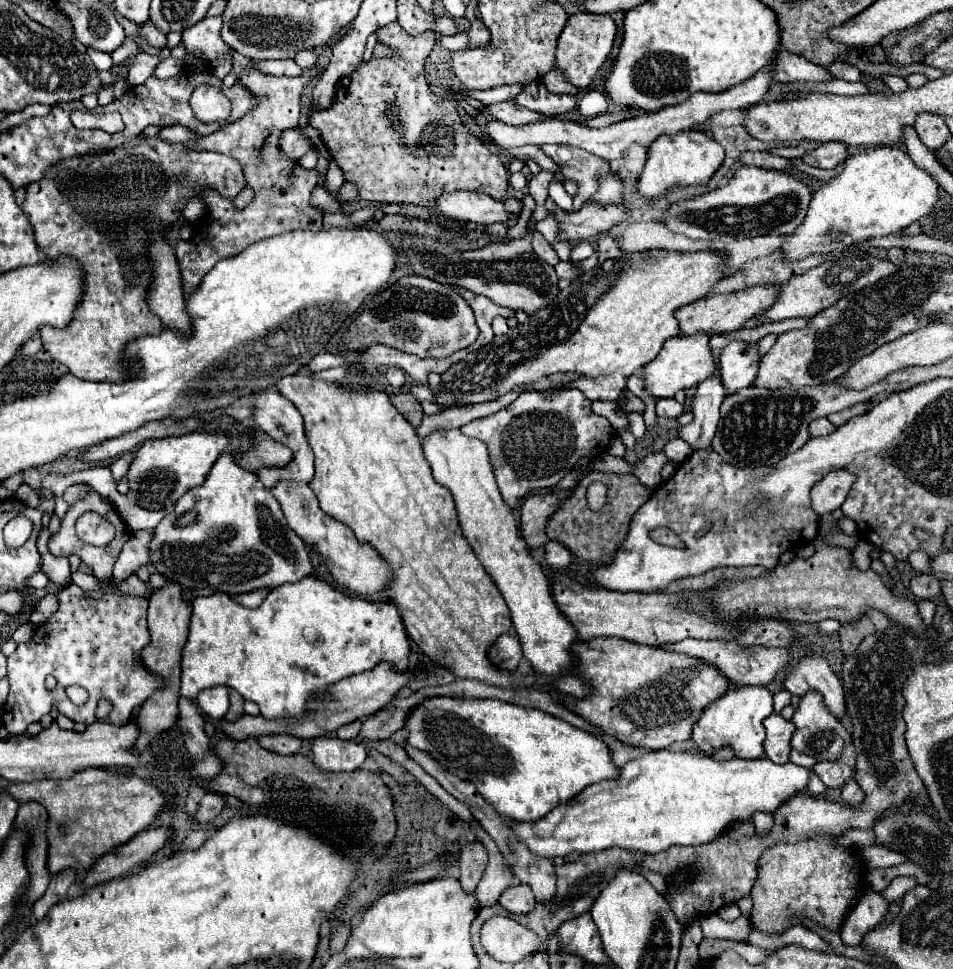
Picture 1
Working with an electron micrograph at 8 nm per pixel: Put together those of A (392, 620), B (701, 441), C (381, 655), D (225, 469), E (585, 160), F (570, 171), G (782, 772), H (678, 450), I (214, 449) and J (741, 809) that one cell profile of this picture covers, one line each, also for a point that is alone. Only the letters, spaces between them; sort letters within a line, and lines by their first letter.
A C
B
D
E F
G J
H
I

